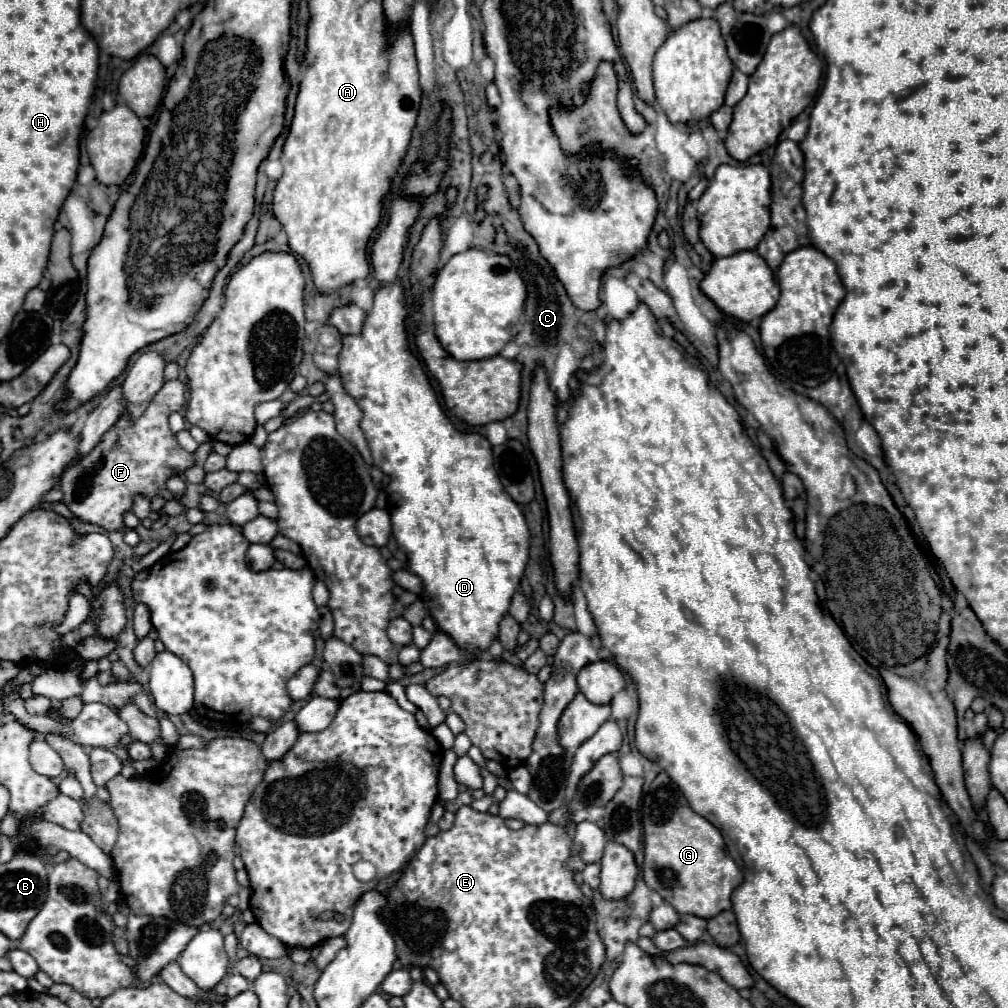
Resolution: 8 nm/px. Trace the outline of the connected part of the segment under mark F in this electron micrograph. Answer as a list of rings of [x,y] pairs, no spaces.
[[[180,380],[166,382],[140,418],[130,420],[128,416],[122,416],[88,456],[64,472],[60,482],[60,490],[64,492],[62,502],[80,522],[101,522],[101,527],[108,532],[121,531],[124,530],[122,514],[130,510],[134,494],[152,498],[156,492],[160,492],[166,500],[174,498],[166,490],[166,480],[174,474],[182,474],[194,464],[194,456],[178,446],[174,434],[168,428],[168,416],[172,412],[184,410],[184,404],[184,384]]]

